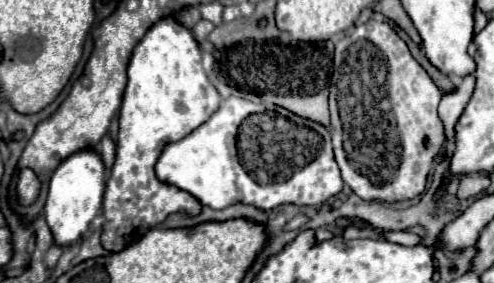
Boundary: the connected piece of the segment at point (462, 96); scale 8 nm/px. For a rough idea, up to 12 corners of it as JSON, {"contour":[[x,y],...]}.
{"contour":[[474,75],[442,95],[438,115],[448,139],[472,91]]}

